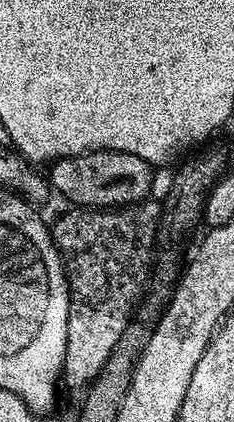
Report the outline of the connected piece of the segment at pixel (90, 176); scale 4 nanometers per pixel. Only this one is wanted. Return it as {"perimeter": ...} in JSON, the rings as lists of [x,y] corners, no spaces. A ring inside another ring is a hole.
{"perimeter":[[[94,151],[79,153],[77,157],[62,157],[51,162],[50,185],[72,201],[73,206],[89,209],[114,209],[131,207],[143,202],[152,189],[153,166],[146,159],[138,159],[138,155],[130,155],[122,151]],[[148,193],[148,194],[147,194]]]}

